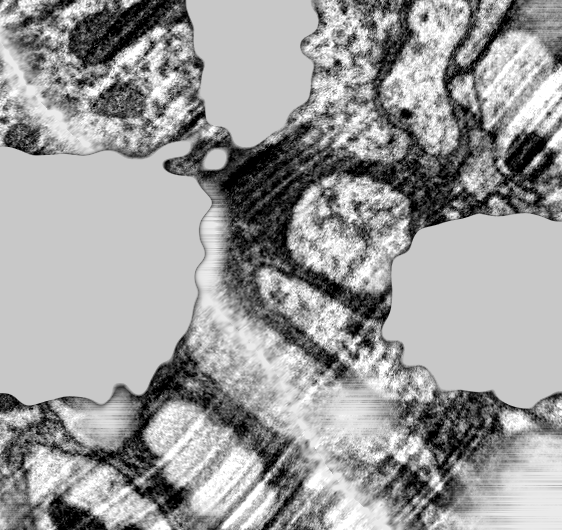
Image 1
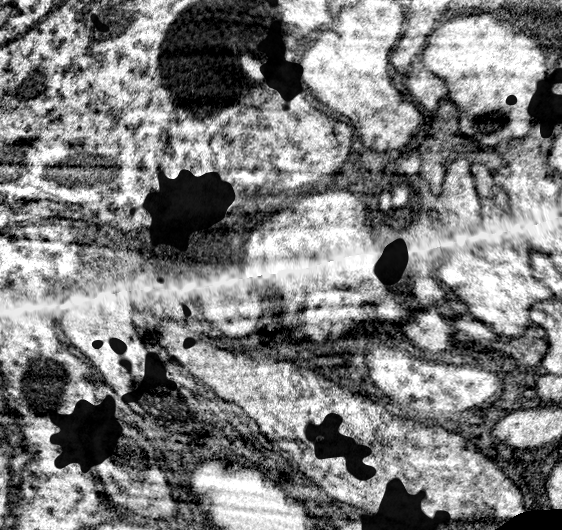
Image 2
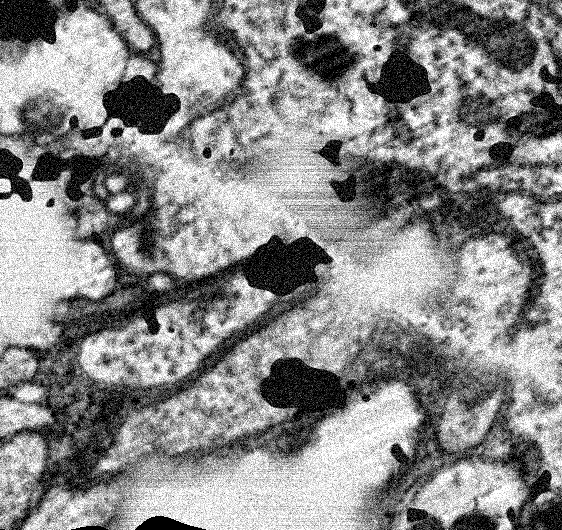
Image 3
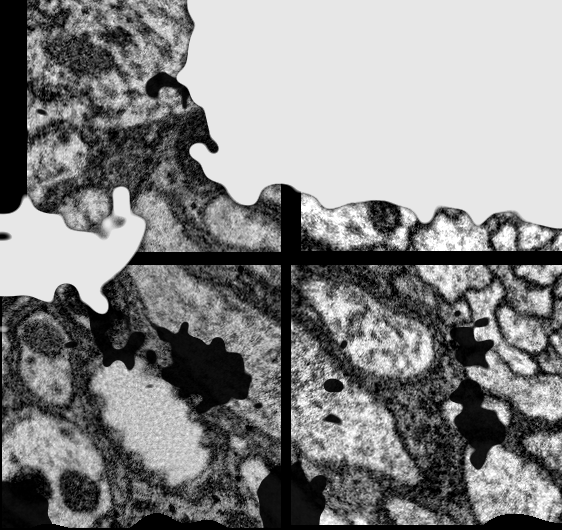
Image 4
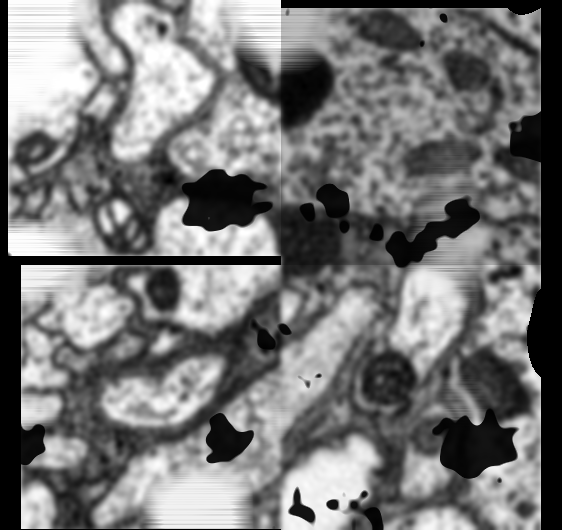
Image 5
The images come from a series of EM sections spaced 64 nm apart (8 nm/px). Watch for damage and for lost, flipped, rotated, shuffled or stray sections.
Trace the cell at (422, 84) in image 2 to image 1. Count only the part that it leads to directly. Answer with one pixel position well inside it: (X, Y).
(462, 89)

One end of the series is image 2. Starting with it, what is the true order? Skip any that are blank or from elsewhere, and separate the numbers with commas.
2, 5, 4, 3, 1

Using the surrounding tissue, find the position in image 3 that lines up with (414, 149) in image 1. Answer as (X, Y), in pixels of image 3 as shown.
(185, 134)

